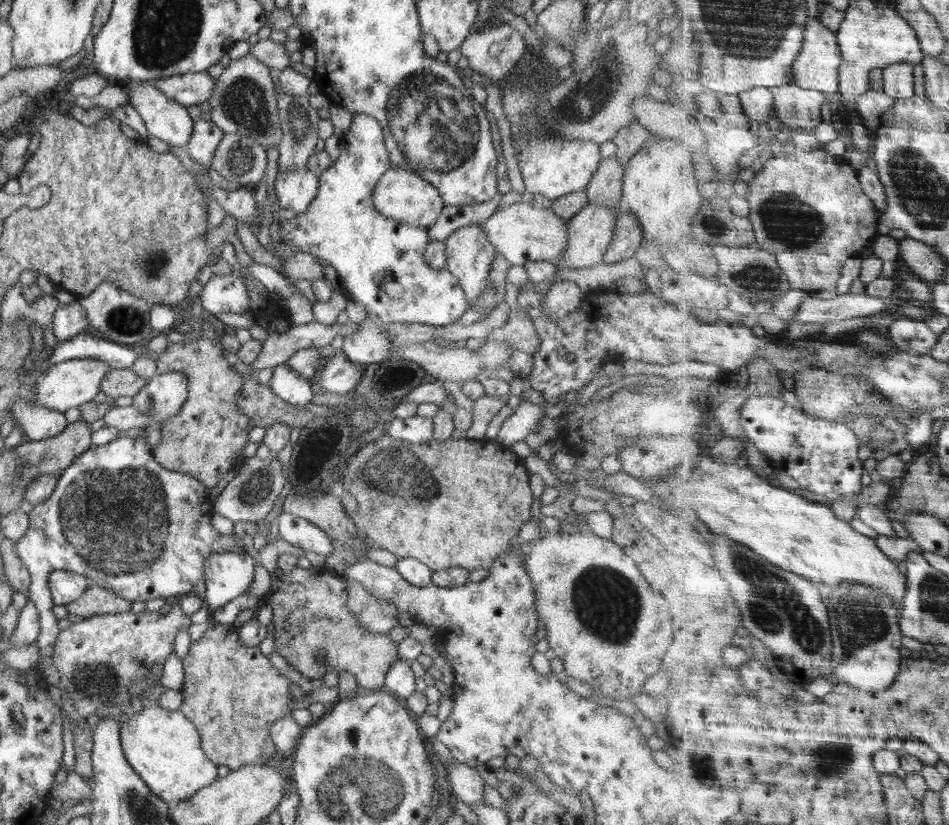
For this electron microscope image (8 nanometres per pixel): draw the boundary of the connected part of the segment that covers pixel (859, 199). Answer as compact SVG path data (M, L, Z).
M822 148L812 152L802 149L794 153L781 152L769 159L763 168L748 183L749 218L754 223L757 246L776 256L793 289L811 293L835 290L846 260L860 256L881 235L881 214L873 197L865 193L860 170L853 168L842 155L831 155Z

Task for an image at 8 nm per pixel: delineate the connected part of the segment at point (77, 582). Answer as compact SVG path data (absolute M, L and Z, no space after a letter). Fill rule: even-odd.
M67 570L50 571L47 588L55 605L74 602L88 587L86 577L81 574Z

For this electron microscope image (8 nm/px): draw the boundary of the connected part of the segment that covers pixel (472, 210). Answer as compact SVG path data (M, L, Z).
M492 198L486 202L465 204L458 206L444 206L441 215L432 228L428 229L428 235L432 241L444 241L452 232L470 224L482 225L497 210L499 200Z

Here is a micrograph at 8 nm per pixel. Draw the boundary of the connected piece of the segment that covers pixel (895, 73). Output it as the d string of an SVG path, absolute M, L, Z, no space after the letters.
M898 63L883 69L884 90L895 99L904 100L916 96L914 64Z

